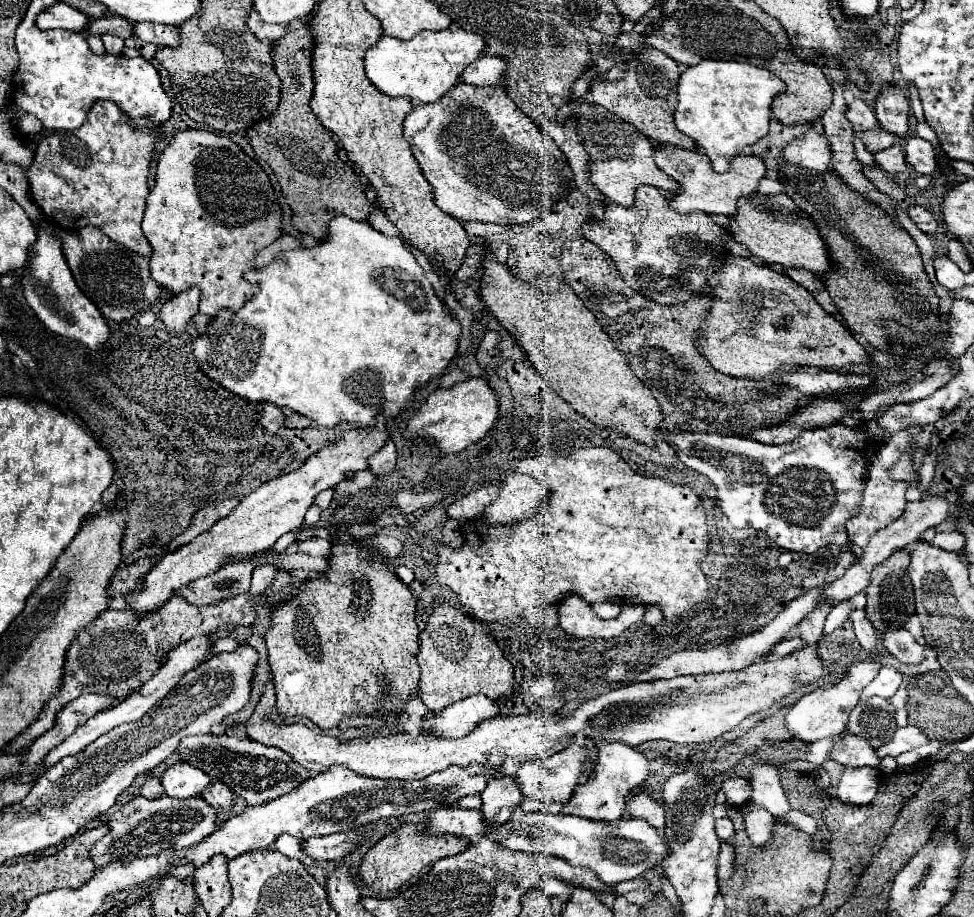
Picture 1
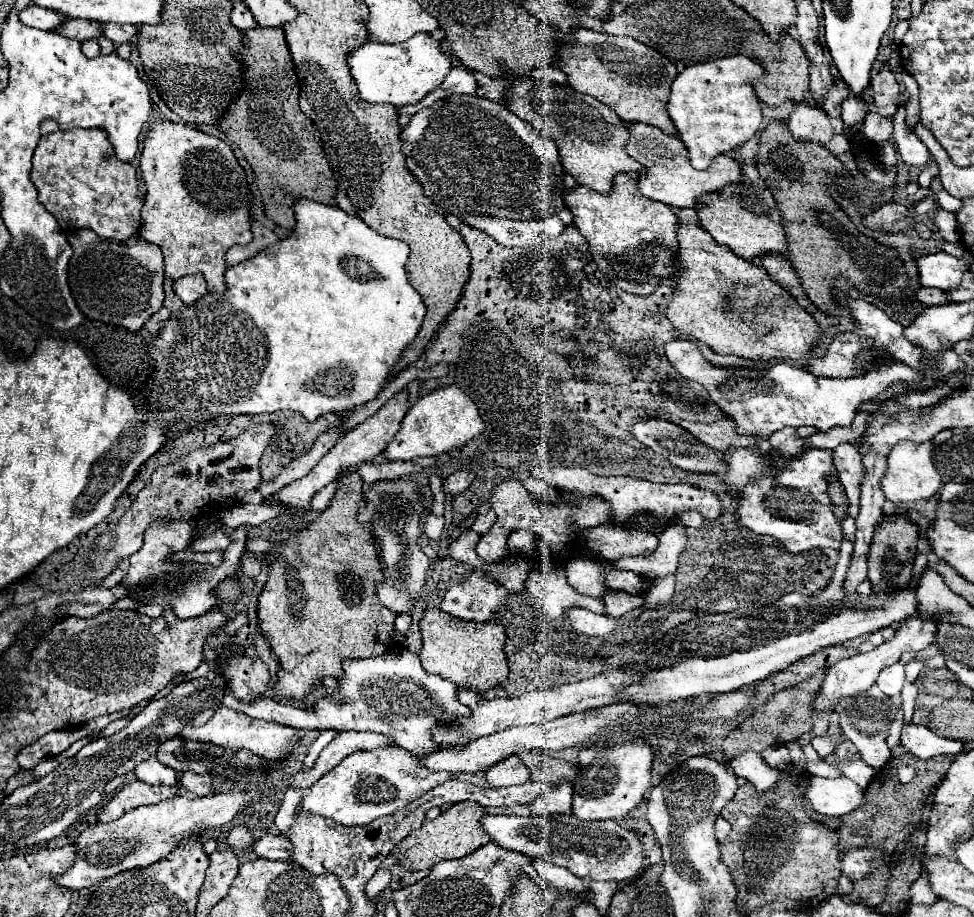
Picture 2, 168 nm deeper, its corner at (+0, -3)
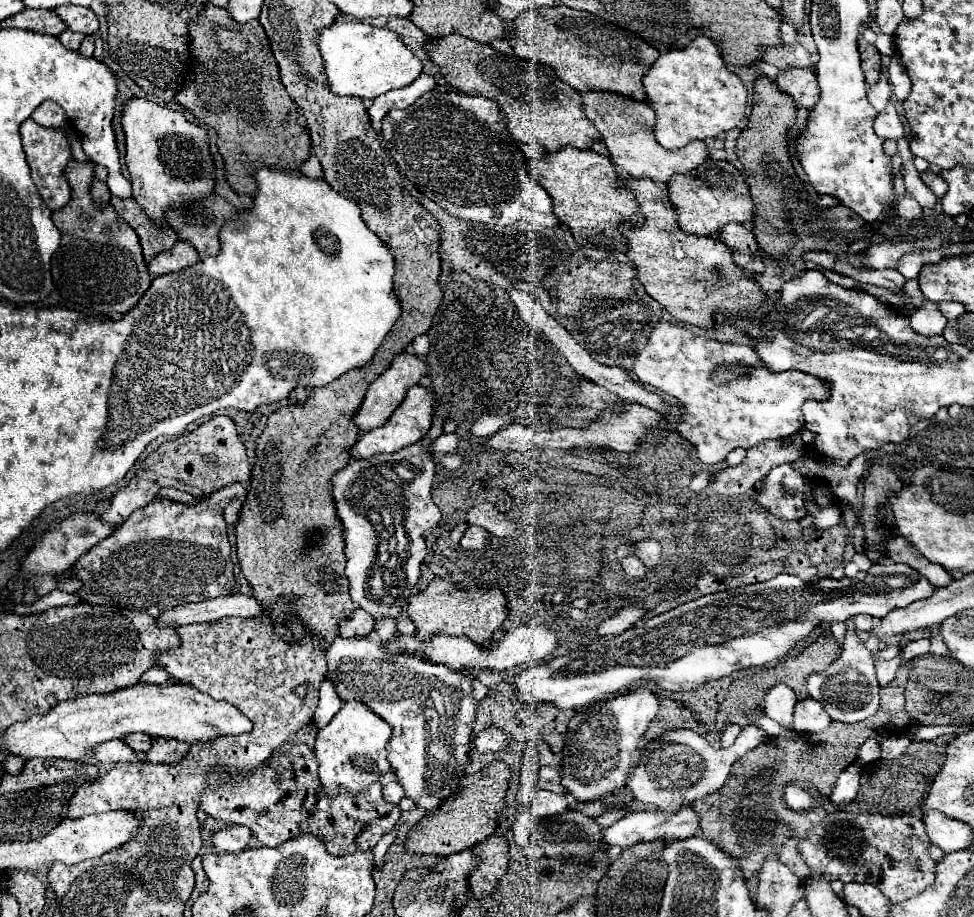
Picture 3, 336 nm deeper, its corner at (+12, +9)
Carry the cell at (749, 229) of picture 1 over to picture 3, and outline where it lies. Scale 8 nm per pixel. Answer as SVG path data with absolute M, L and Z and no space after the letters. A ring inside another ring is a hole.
M706 160L690 174L672 176L668 182L668 198L678 214L678 226L686 234L714 236L728 222L746 222L754 218L754 206L748 184L742 174L726 160Z

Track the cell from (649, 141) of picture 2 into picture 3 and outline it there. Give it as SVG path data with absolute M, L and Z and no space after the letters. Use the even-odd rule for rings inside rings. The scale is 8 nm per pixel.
M580 92L580 96L584 114L594 122L610 152L610 160L616 170L620 170L620 174L628 178L646 176L654 182L666 184L674 174L688 174L704 160L708 160L706 144L700 140L692 140L692 144L686 144L676 152L666 152L660 148L654 138L654 112L648 102L638 102L616 92Z

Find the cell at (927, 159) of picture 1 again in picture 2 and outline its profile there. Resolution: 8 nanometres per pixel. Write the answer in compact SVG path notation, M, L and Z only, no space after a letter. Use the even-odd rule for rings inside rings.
M905 90L902 92L902 104L894 116L894 134L892 140L896 150L902 156L902 162L908 166L916 166L916 168L926 168L930 162L930 152L924 146L922 140L918 140L918 136L914 132L910 132L904 126L904 106L909 101L909 93Z

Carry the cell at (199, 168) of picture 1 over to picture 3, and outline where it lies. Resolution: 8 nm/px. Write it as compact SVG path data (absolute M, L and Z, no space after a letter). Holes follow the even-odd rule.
M128 98L122 106L122 130L126 136L126 166L132 182L132 196L156 224L168 226L164 220L164 210L168 206L200 200L214 192L214 162L208 150L208 132L188 122L182 112L160 106L148 98Z

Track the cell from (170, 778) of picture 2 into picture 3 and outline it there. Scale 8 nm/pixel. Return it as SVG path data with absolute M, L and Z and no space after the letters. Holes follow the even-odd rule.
M110 740L104 744L96 744L92 748L92 756L98 762L106 762L106 764L114 764L114 762L138 762L144 760L144 756L138 756L132 752L132 748L128 748L122 740Z

